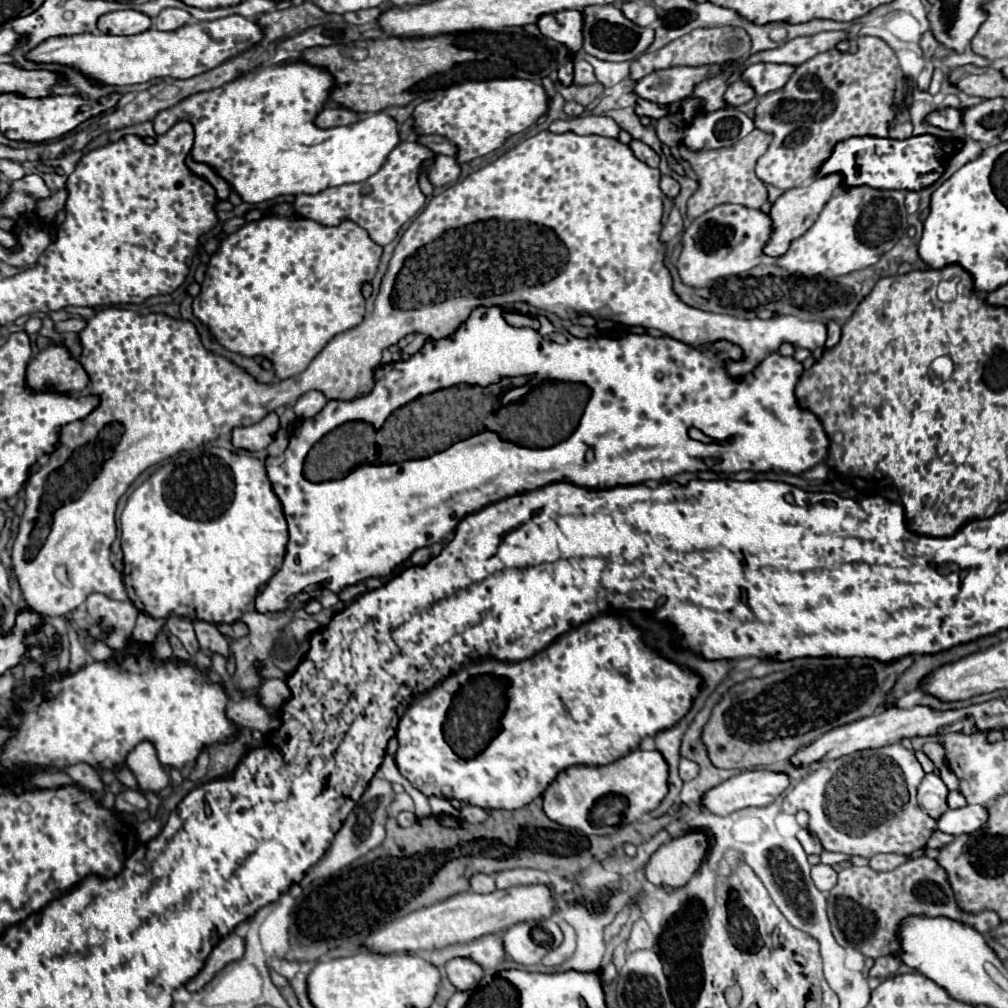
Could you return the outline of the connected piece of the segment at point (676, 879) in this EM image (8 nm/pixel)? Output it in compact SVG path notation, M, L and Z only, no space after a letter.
M687 832L663 844L645 864L645 876L655 886L681 888L697 872L709 848L703 832Z

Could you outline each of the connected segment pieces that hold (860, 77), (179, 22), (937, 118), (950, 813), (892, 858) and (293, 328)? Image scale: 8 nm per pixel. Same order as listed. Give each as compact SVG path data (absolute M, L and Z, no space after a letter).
M859 38L859 50L855 54L841 54L837 50L827 50L815 58L803 62L795 68L789 82L775 92L759 98L755 108L755 128L773 136L767 152L757 160L757 176L765 184L789 190L807 184L815 178L821 162L825 162L833 146L851 136L879 136L885 138L889 124L895 120L901 104L905 100L903 90L903 70L895 52L879 38Z
M165 8L165 10L157 16L157 20L155 20L155 28L169 32L169 30L177 30L177 28L189 24L189 20L191 20L191 14L189 14L187 10Z
M955 108L935 110L925 120L927 120L927 124L937 126L941 130L957 130L961 126L961 110L955 110Z
M965 806L965 808L957 808L957 810L947 810L939 820L937 820L937 828L945 834L971 834L975 830L979 830L981 826L985 826L985 822L989 820L989 810L987 806Z
M877 854L869 860L869 866L873 870L879 870L879 872L887 872L887 870L893 870L897 866L901 866L909 856L903 856L903 854Z
M281 202L281 204L271 206L269 214L263 216L261 220L241 226L237 232L225 236L219 242L217 252L209 260L209 266L207 266L207 272L205 272L205 280L201 284L201 292L193 300L193 314L207 326L207 330L209 330L209 334L211 334L211 338L215 342L225 346L229 352L237 352L237 354L247 356L247 358L257 358L257 356L267 358L273 364L277 380L285 380L285 378L291 378L295 374L301 374L309 366L309 362L323 350L323 346L333 336L355 328L363 320L363 316L365 316L365 298L361 294L361 288L363 288L365 282L373 280L373 276L377 272L377 266L381 262L381 254L383 254L383 248L379 244L375 244L369 238L369 234L361 226L357 226L353 220L343 220L339 226L323 226L323 224L313 222L309 218L299 218L293 204Z

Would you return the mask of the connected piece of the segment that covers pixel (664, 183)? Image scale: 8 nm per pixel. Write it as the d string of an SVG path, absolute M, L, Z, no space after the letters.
M661 176L661 190L663 190L663 194L667 196L667 198L675 198L677 194L679 194L679 184L677 184L677 180L673 180L671 176Z

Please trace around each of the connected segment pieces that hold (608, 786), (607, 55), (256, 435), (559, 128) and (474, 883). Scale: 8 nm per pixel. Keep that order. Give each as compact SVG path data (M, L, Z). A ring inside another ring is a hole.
M637 749L629 752L623 758L611 762L611 764L605 764L605 766L593 766L593 768L573 766L573 768L567 768L565 772L561 772L543 794L543 812L553 822L557 822L561 826L575 828L583 834L605 836L605 834L617 832L617 828L621 828L625 824L631 824L631 822L639 820L641 816L649 814L651 810L655 810L659 806L659 802L665 798L665 794L667 794L667 764L665 764L663 756L657 750L644 751ZM609 816L617 816L617 824L609 824L605 820Z
M611 4L587 6L583 10L583 16L585 16L583 50L599 60L609 60L609 62L635 60L651 46L653 36L655 36L655 32L651 28L641 28L641 26L629 22L629 18L625 18L625 14L621 14L621 10Z
M271 412L261 422L253 424L253 426L235 428L231 442L235 448L243 448L249 452L263 450L273 442L277 430L279 430L279 416L275 412Z
M579 116L579 118L569 118L569 120L555 120L549 130L553 134L565 134L565 132L573 132L579 136L585 134L595 134L595 136L607 136L607 138L617 138L619 134L619 126L613 118L609 116Z
M477 874L471 878L471 888L477 894L491 894L493 890L497 890L493 876L485 876L485 874Z

